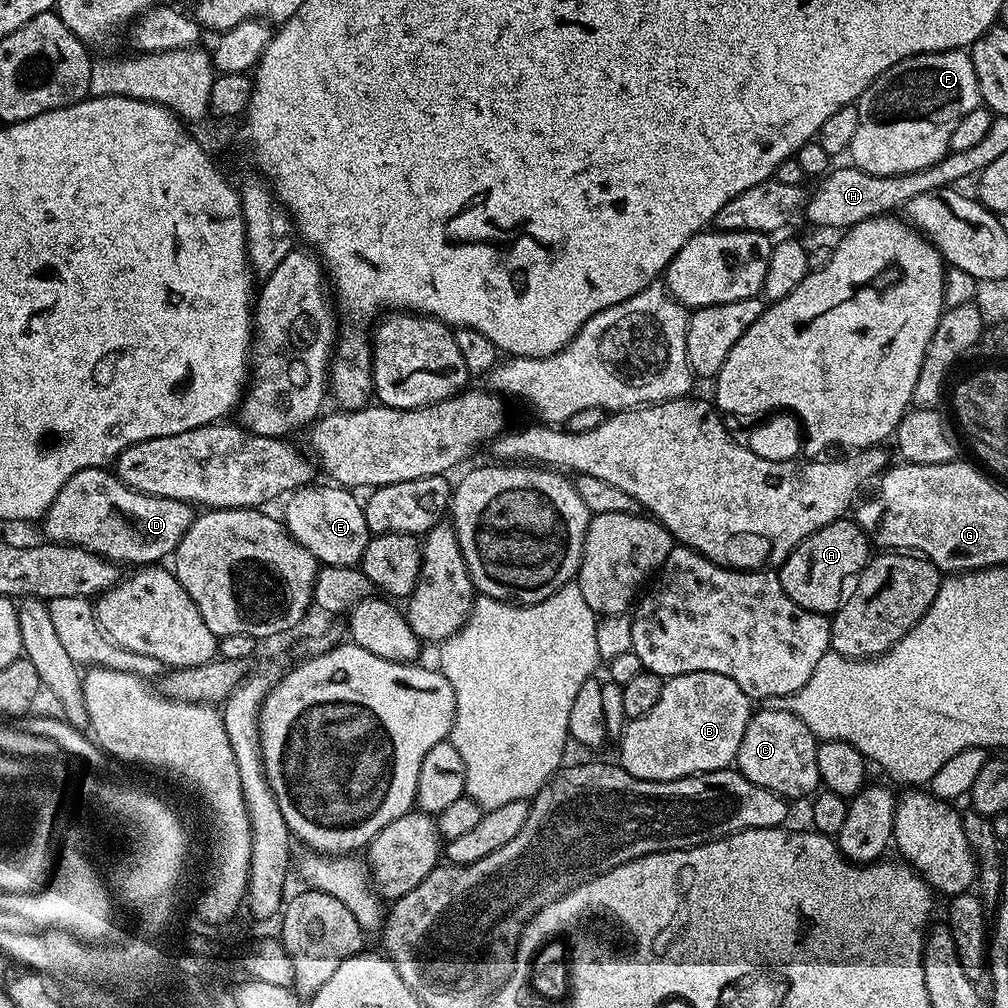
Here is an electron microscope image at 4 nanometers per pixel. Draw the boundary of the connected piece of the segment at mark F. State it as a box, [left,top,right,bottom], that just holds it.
[850,50,981,174]

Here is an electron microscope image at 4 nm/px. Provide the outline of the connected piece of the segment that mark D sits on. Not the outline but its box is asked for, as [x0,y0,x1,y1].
[42,467,193,566]

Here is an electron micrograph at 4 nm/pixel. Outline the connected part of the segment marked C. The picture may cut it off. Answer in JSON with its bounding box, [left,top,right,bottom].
[734,706,821,798]

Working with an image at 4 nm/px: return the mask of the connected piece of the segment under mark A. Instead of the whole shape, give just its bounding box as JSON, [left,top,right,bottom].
[779,518,870,613]

